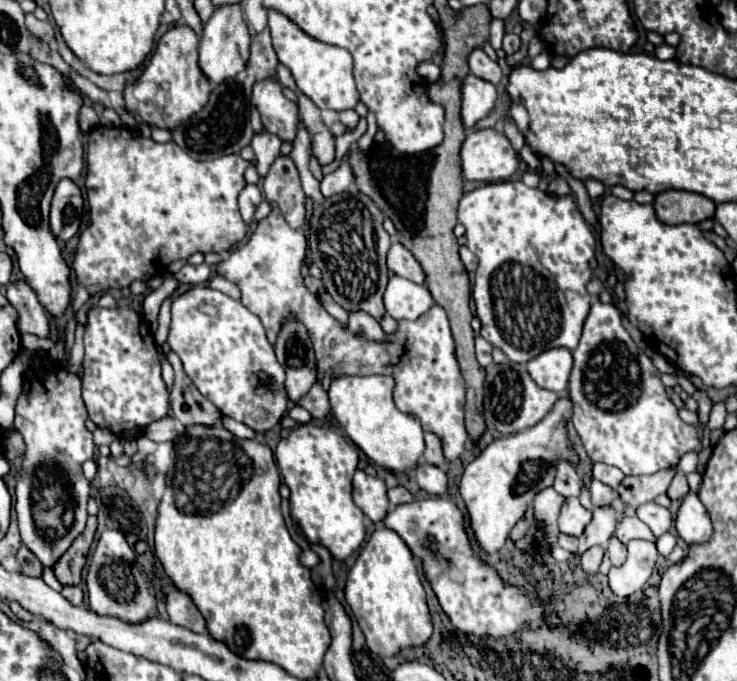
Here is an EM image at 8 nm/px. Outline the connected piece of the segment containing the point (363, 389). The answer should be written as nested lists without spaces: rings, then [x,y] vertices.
[[[340,375],[328,389],[334,417],[346,429],[348,437],[366,453],[368,459],[390,471],[414,469],[424,453],[420,419],[402,413],[394,403],[394,377],[390,375]]]

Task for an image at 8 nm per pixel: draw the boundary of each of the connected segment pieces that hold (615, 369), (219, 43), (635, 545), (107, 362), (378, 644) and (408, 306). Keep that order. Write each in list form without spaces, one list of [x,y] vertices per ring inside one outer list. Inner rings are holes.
[[[600,301],[592,303],[584,323],[582,339],[578,347],[572,351],[572,355],[574,369],[568,385],[568,399],[574,405],[572,423],[592,461],[614,465],[626,475],[652,475],[676,467],[682,455],[700,449],[700,437],[696,427],[686,425],[680,419],[676,405],[666,395],[658,369],[622,327],[620,311],[612,303],[608,305]]]
[[[238,3],[222,5],[214,11],[208,23],[204,23],[202,39],[200,39],[200,69],[212,83],[222,83],[224,79],[236,75],[246,67],[250,49],[250,33],[242,17],[242,7]]]
[[[640,539],[630,541],[626,563],[618,569],[612,567],[608,575],[614,593],[626,597],[634,591],[640,591],[650,579],[652,571],[656,569],[656,559],[658,559],[658,551],[654,543]]]
[[[92,307],[88,311],[84,349],[86,353],[82,361],[82,397],[90,413],[90,419],[98,427],[110,429],[118,439],[136,439],[146,425],[150,425],[152,421],[168,413],[168,391],[162,381],[154,337],[148,323],[138,311],[128,309],[128,307],[120,307],[114,311]]]
[[[384,525],[376,527],[360,551],[348,573],[344,593],[368,647],[380,657],[392,657],[404,647],[416,647],[432,635],[426,593],[414,565],[414,555],[402,537]]]
[[[398,275],[390,277],[390,283],[384,293],[384,307],[390,317],[396,321],[402,319],[418,319],[434,305],[432,295],[428,295],[426,285],[412,283],[408,279],[400,279]]]

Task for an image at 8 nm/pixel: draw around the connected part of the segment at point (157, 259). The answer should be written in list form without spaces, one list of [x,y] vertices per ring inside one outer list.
[[[96,127],[94,131],[88,133],[88,153],[86,153],[86,161],[88,161],[88,175],[86,175],[86,193],[90,199],[90,225],[80,233],[80,241],[74,253],[74,261],[72,261],[72,269],[76,273],[76,281],[78,285],[86,287],[90,295],[108,291],[108,289],[124,289],[130,287],[132,281],[140,279],[140,281],[148,281],[154,275],[164,273],[164,269],[168,269],[168,265],[176,259],[188,259],[194,253],[226,253],[230,247],[234,247],[238,241],[242,241],[246,237],[246,223],[240,215],[238,209],[238,195],[240,191],[246,187],[246,179],[244,179],[244,171],[254,165],[252,161],[242,159],[238,153],[232,155],[222,155],[216,157],[212,161],[196,161],[192,159],[188,153],[184,153],[180,147],[176,147],[176,143],[156,143],[152,139],[144,139],[140,135],[136,135],[136,131],[128,129],[128,127]]]

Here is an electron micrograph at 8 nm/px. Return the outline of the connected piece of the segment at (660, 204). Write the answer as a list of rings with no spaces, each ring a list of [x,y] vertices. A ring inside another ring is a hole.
[[[664,191],[654,197],[652,203],[656,217],[662,223],[678,225],[678,223],[700,223],[714,215],[714,201],[704,195],[690,191]]]

